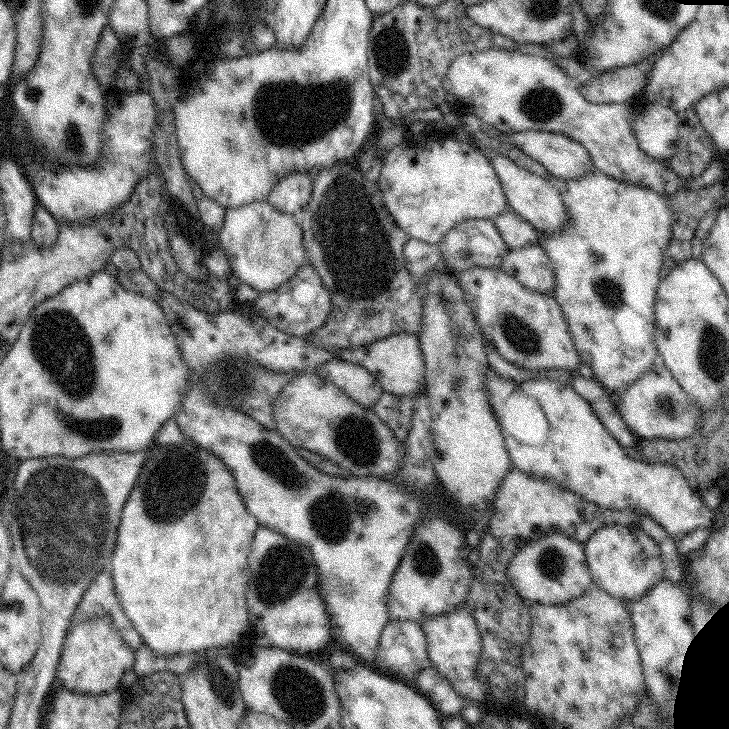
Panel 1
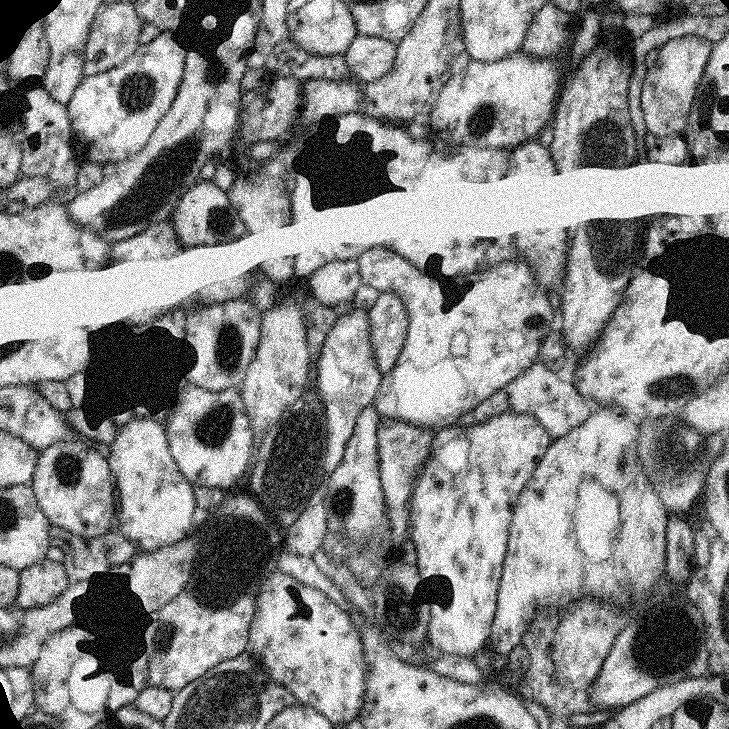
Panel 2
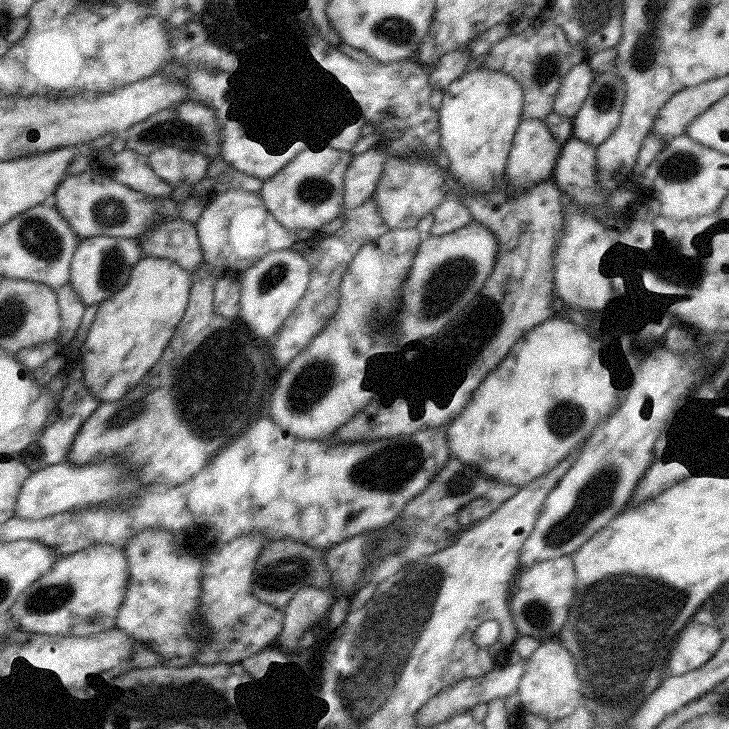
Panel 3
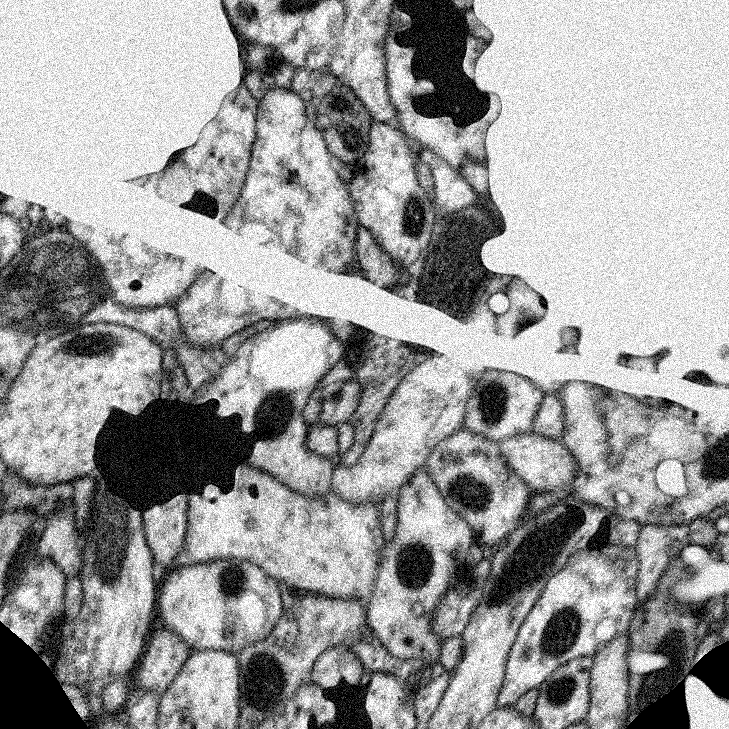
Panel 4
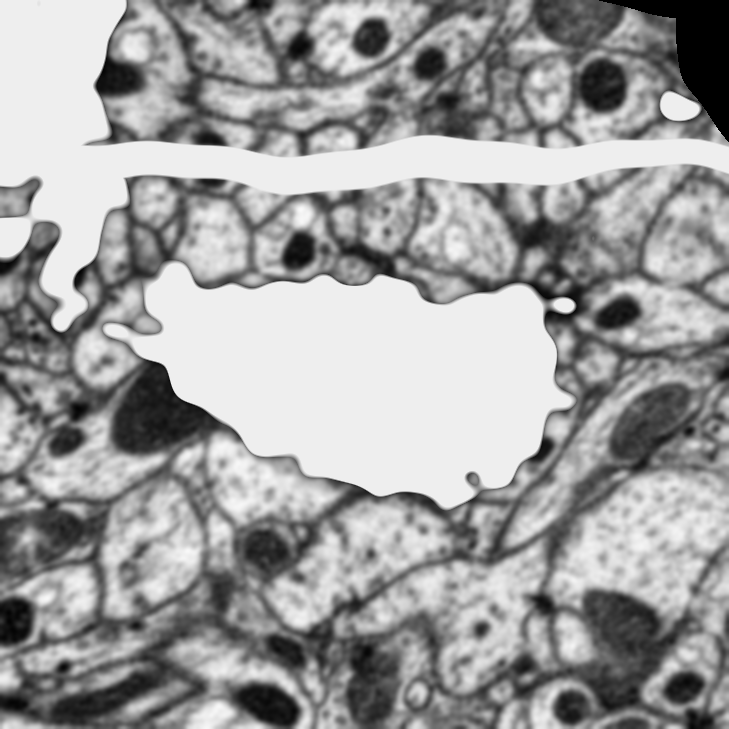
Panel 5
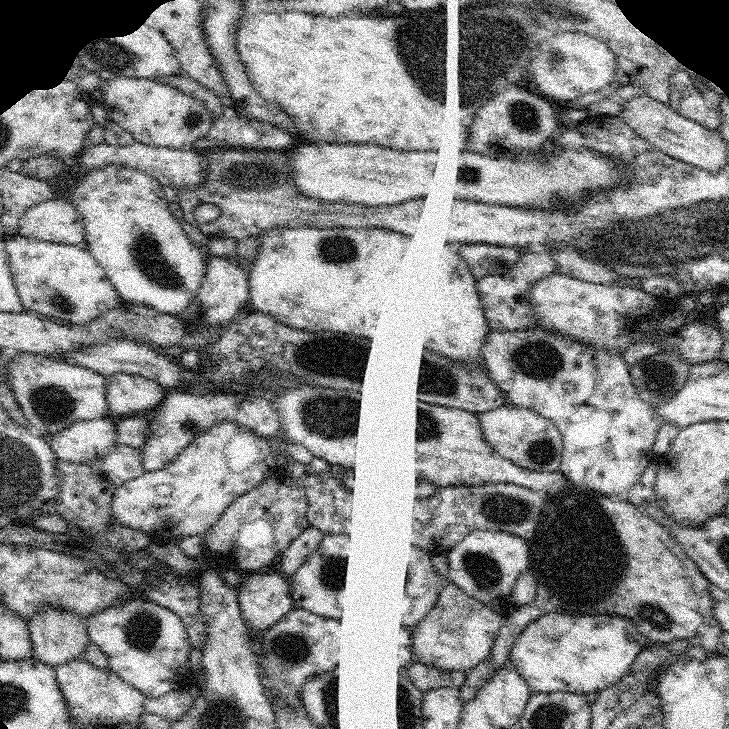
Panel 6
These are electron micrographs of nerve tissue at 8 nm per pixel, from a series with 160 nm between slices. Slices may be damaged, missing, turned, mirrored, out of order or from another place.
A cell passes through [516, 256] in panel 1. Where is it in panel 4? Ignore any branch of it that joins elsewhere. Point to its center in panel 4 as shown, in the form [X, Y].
[544, 464]

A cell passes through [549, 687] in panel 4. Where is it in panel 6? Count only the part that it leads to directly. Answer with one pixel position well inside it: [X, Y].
[98, 699]

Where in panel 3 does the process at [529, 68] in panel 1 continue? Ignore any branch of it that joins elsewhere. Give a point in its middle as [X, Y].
[101, 267]

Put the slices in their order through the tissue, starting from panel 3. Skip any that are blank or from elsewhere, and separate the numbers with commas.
3, 6, 5, 2, 4, 1

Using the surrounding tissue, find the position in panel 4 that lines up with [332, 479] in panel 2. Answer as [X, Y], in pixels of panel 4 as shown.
[414, 255]

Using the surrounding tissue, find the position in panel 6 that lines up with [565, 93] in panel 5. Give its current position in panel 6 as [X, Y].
[80, 434]

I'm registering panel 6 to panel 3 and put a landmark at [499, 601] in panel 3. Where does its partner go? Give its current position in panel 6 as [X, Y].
[548, 164]

